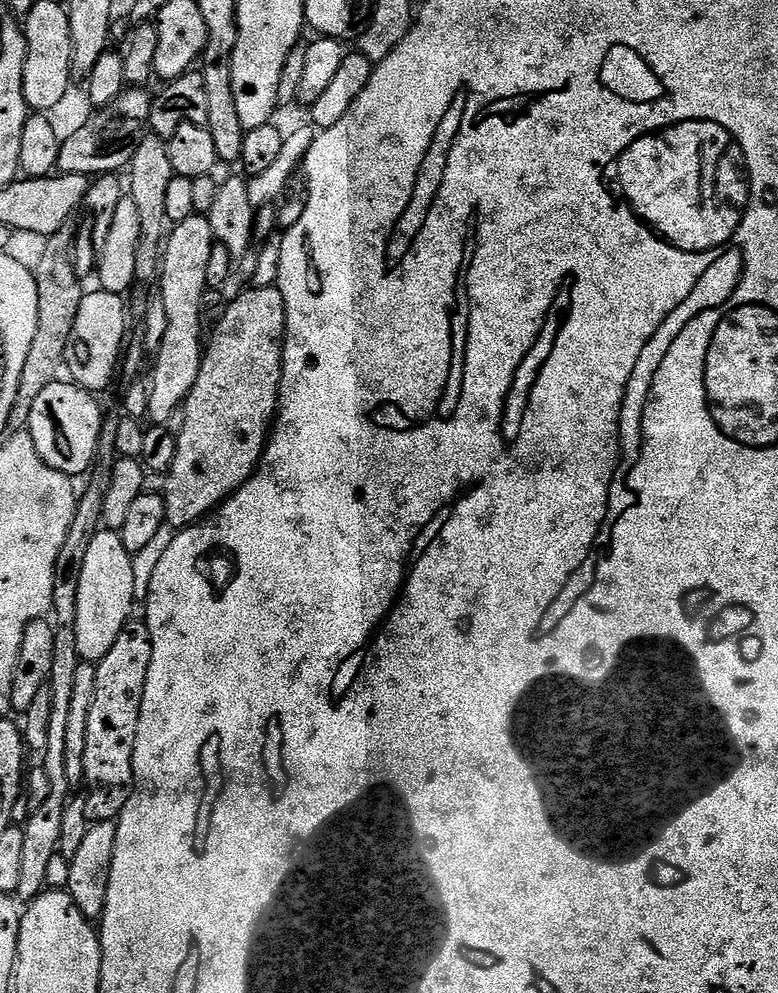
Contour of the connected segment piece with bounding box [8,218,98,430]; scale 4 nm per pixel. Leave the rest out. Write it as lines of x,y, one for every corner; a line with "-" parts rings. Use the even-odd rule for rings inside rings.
80,218
67,220
53,236
47,237
47,242
41,265
34,272
38,286
38,330
34,330
34,343
30,346
30,354
26,354
26,366
22,366
22,378
18,382
18,395
14,398
8,419
9,425
16,430
27,429
30,410
38,394
42,394
42,390
46,390
46,386
50,386
61,375
70,330
74,330
74,318
78,318
78,306
86,291
84,279
91,272
93,275
98,264
98,250
92,245
92,225
85,221
83,224

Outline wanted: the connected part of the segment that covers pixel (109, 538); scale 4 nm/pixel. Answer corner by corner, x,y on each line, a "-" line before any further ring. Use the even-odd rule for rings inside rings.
101,530
93,536
90,550
86,550
86,562
82,562
82,578
78,582
78,618
76,637
81,661
98,662
110,654
114,638
122,634
122,626
133,619
132,604
137,603
134,594
133,553
122,546
119,531

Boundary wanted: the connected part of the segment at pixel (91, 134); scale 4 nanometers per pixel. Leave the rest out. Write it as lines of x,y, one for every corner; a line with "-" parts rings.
140,86
129,87
113,104
108,105
103,114
92,119
79,134
79,139
84,140
84,149
81,152
79,139
63,141
60,146
59,171
95,178
119,173
121,169
131,164
132,155
138,146
142,129
147,125
148,115
152,109
152,96
144,91
145,89

